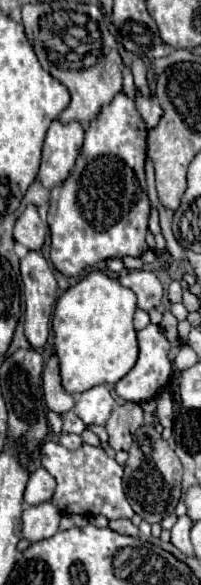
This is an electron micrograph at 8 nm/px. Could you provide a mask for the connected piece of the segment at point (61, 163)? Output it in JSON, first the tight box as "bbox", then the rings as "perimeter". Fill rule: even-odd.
{"bbox":[37,122,83,190],"perimeter":[[[53,122],[47,130],[41,168],[37,180],[45,190],[53,190],[61,186],[71,174],[77,154],[83,146],[83,128],[79,122]]]}

